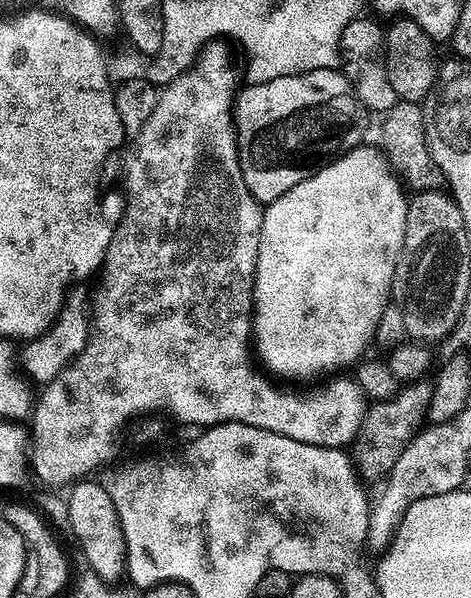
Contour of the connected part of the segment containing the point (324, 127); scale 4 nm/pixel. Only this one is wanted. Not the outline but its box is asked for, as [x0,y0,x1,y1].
[232,68,366,206]

